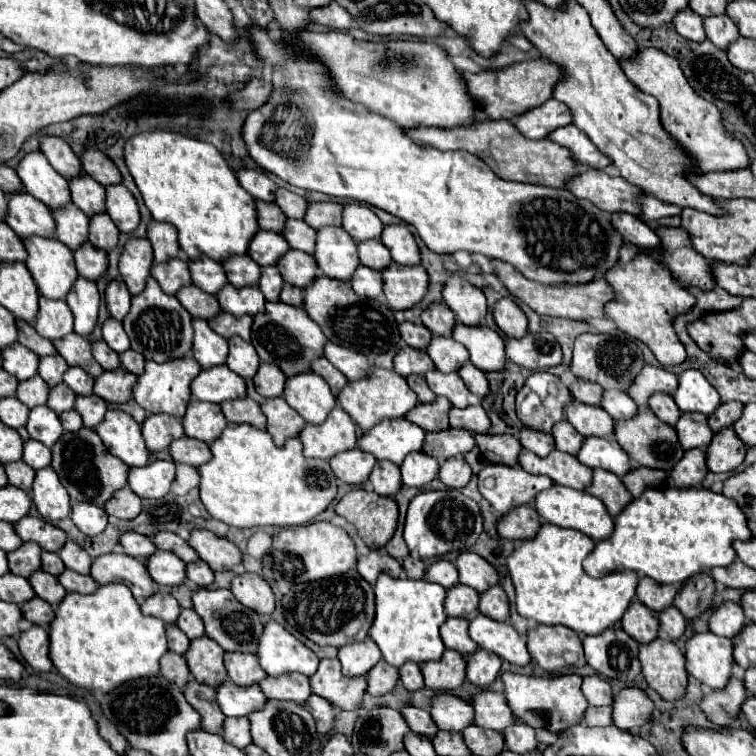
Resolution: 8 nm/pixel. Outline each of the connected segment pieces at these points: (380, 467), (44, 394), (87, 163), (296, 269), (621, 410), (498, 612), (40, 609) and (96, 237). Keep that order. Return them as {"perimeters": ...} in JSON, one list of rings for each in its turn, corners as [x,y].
{"perimeters":[[[[380,460],[380,462],[376,462],[376,466],[370,474],[370,482],[378,494],[396,496],[396,492],[400,490],[400,484],[402,484],[400,468],[388,460]]],[[[38,374],[32,376],[32,380],[22,380],[22,382],[18,382],[16,398],[22,404],[26,404],[28,408],[46,404],[46,400],[48,400],[48,384],[44,384],[44,380]]],[[[86,148],[80,156],[80,162],[82,162],[82,168],[88,176],[92,176],[96,182],[100,182],[102,186],[110,186],[110,184],[120,184],[122,182],[122,176],[118,172],[118,168],[114,166],[114,162],[102,154],[100,150],[92,150],[92,148]]],[[[288,250],[278,262],[276,262],[284,282],[296,284],[298,288],[308,286],[316,278],[316,260],[300,250]]],[[[606,388],[604,392],[602,392],[602,402],[600,402],[600,406],[614,418],[614,420],[624,420],[624,418],[628,418],[628,416],[634,416],[636,414],[636,402],[628,396],[628,394],[624,394],[624,392],[620,392],[620,390],[612,390],[612,388]]],[[[492,586],[486,592],[482,592],[478,610],[494,620],[508,622],[510,606],[508,606],[508,598],[506,598],[506,592],[502,590],[502,586]]],[[[34,596],[32,600],[28,600],[28,602],[22,604],[22,616],[24,616],[26,620],[30,620],[32,624],[46,628],[46,626],[52,622],[54,610],[52,610],[52,606],[50,606],[48,602],[44,602],[42,598]]],[[[94,214],[90,216],[90,236],[88,240],[106,252],[110,252],[118,244],[118,228],[112,224],[108,214]]]]}

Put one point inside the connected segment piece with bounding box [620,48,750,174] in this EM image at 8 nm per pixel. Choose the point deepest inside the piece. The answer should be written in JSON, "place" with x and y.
{"place":[696,123]}

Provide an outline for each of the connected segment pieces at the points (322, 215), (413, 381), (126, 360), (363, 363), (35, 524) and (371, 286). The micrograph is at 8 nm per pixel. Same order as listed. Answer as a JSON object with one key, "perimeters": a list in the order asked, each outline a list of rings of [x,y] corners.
{"perimeters":[[[[312,202],[308,204],[304,222],[308,222],[308,226],[314,230],[320,230],[324,226],[340,226],[340,210],[342,204],[336,202]]],[[[408,374],[406,382],[408,382],[408,386],[416,392],[416,396],[418,396],[420,402],[432,402],[432,400],[436,398],[434,392],[430,392],[426,380],[424,380],[420,374]]],[[[126,350],[126,352],[122,352],[120,354],[120,364],[128,370],[128,372],[132,372],[132,374],[140,374],[142,370],[144,370],[144,356],[140,356],[140,352],[136,352],[136,350]]],[[[332,342],[324,344],[324,358],[330,360],[348,380],[360,380],[370,370],[370,364],[364,354],[352,352],[352,350],[332,344]]],[[[34,516],[20,518],[14,524],[14,530],[24,542],[36,542],[42,550],[48,550],[48,552],[58,552],[58,548],[62,548],[66,542],[64,530]]],[[[358,266],[356,272],[350,278],[350,284],[358,296],[378,298],[382,294],[382,276],[378,270],[372,270],[368,266]]]]}

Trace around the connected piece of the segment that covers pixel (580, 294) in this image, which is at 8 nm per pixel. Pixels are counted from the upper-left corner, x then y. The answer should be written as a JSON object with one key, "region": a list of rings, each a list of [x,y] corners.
{"region":[[[494,260],[494,266],[496,266],[496,276],[506,284],[506,288],[514,296],[522,298],[522,302],[528,304],[540,316],[556,316],[556,318],[582,320],[582,322],[590,318],[606,318],[604,304],[608,300],[614,300],[614,290],[604,278],[592,280],[592,284],[582,284],[582,286],[566,286],[566,284],[564,286],[542,286],[542,284],[528,280],[516,268],[512,268],[510,264],[504,264],[502,260]]]}

